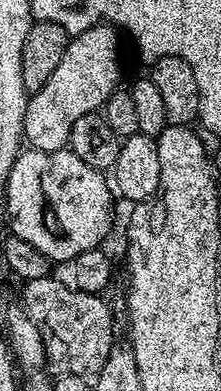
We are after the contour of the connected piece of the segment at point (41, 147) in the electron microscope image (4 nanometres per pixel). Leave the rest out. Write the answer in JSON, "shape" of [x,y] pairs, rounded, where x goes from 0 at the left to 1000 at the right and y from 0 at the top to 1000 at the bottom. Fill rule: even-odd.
{"shape":[[[434,59],[425,69],[385,74],[385,84],[335,92],[294,125],[294,146],[258,166],[258,179],[222,194],[222,207],[181,233],[127,251],[113,279],[109,358],[163,386],[276,386],[321,363],[330,317],[385,289],[448,284],[466,261],[543,220],[538,199],[557,192],[557,130],[538,123],[543,82],[493,59]]]}

